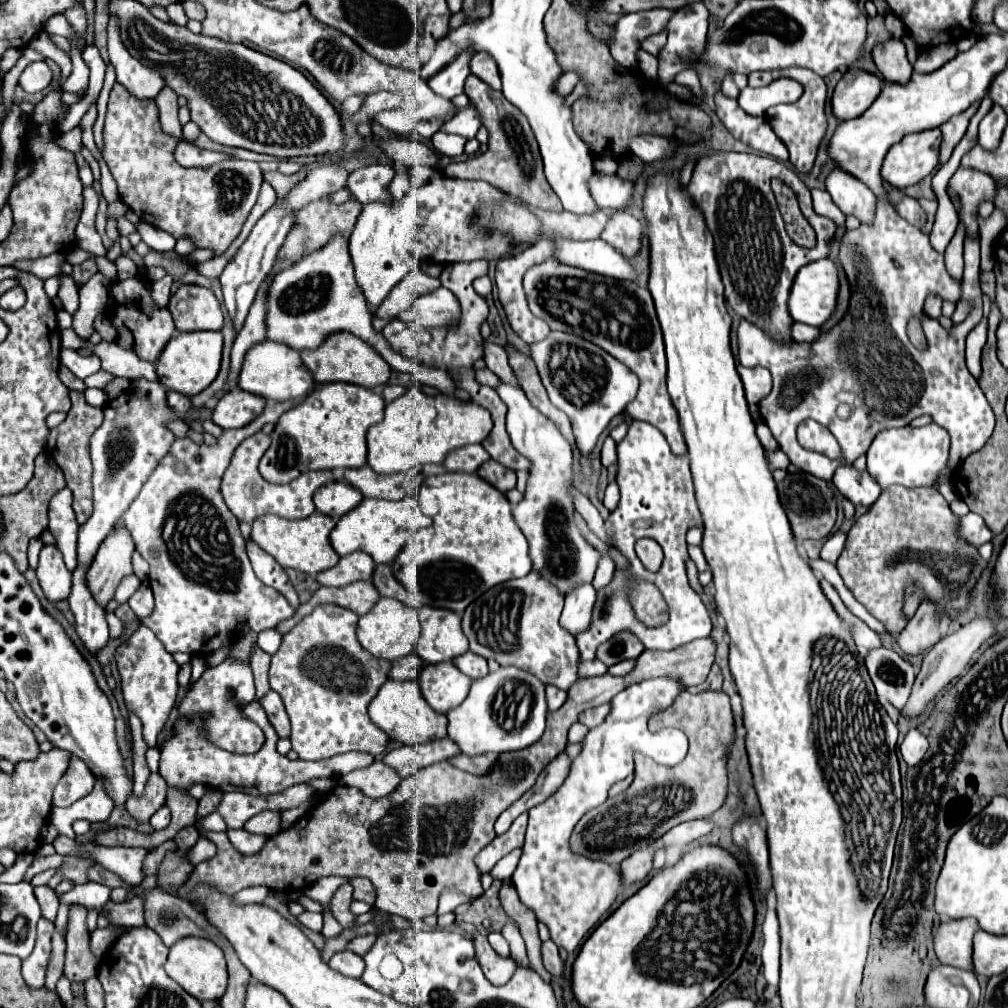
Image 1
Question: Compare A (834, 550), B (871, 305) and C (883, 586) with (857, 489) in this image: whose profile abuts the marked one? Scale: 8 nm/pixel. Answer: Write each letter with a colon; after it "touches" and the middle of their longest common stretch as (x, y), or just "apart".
A: apart
B: touches (834, 470)
C: touches (877, 499)

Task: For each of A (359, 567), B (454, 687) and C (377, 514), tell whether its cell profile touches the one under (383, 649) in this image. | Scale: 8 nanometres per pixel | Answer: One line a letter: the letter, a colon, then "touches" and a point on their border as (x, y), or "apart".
A: apart
B: apart
C: apart

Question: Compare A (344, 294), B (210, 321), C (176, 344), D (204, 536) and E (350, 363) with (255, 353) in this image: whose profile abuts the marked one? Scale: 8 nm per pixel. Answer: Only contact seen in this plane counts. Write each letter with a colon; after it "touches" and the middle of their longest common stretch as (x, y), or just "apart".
A: touches (283, 344)
B: apart
C: apart
D: touches (282, 400)
E: touches (307, 368)

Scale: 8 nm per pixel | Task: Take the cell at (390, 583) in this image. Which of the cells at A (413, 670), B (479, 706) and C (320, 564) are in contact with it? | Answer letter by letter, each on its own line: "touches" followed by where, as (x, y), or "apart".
A: apart
B: apart
C: apart

